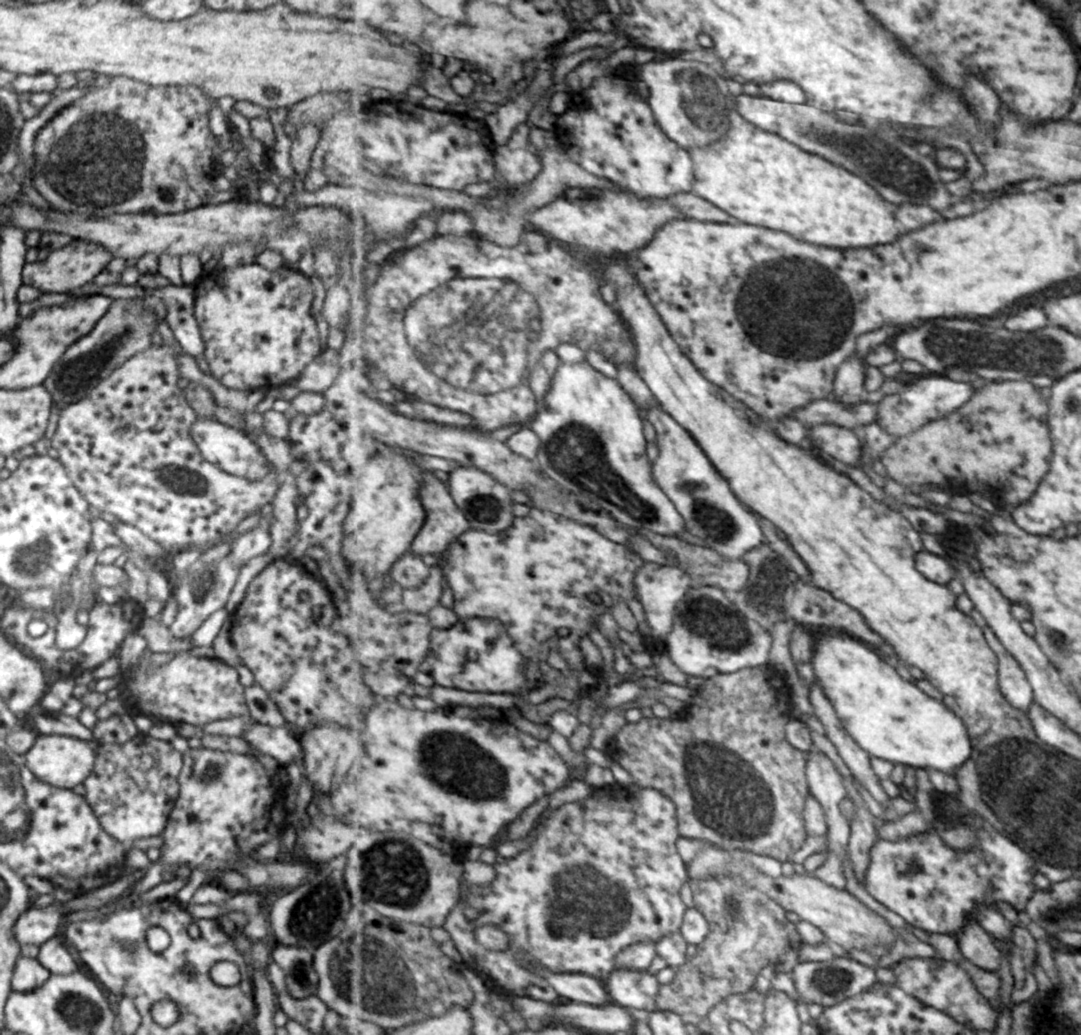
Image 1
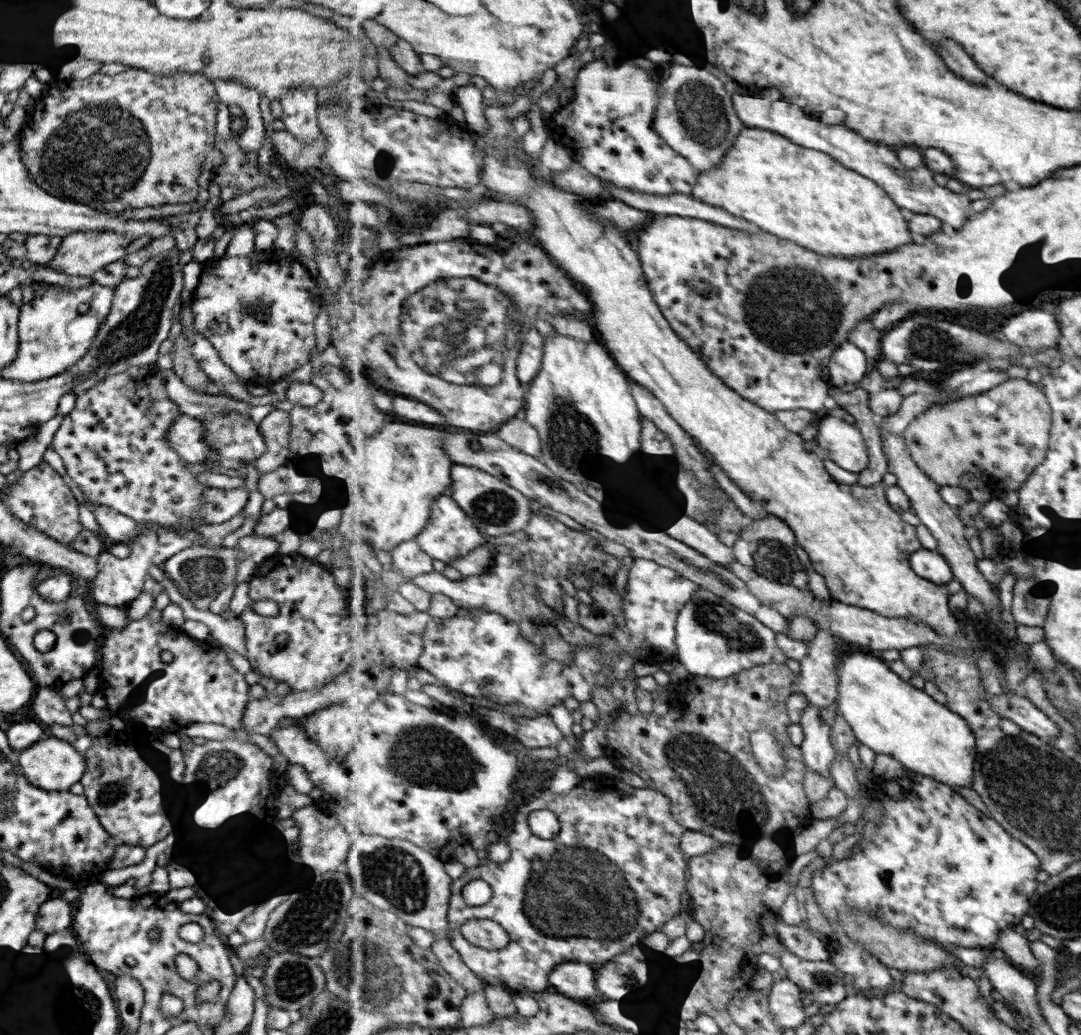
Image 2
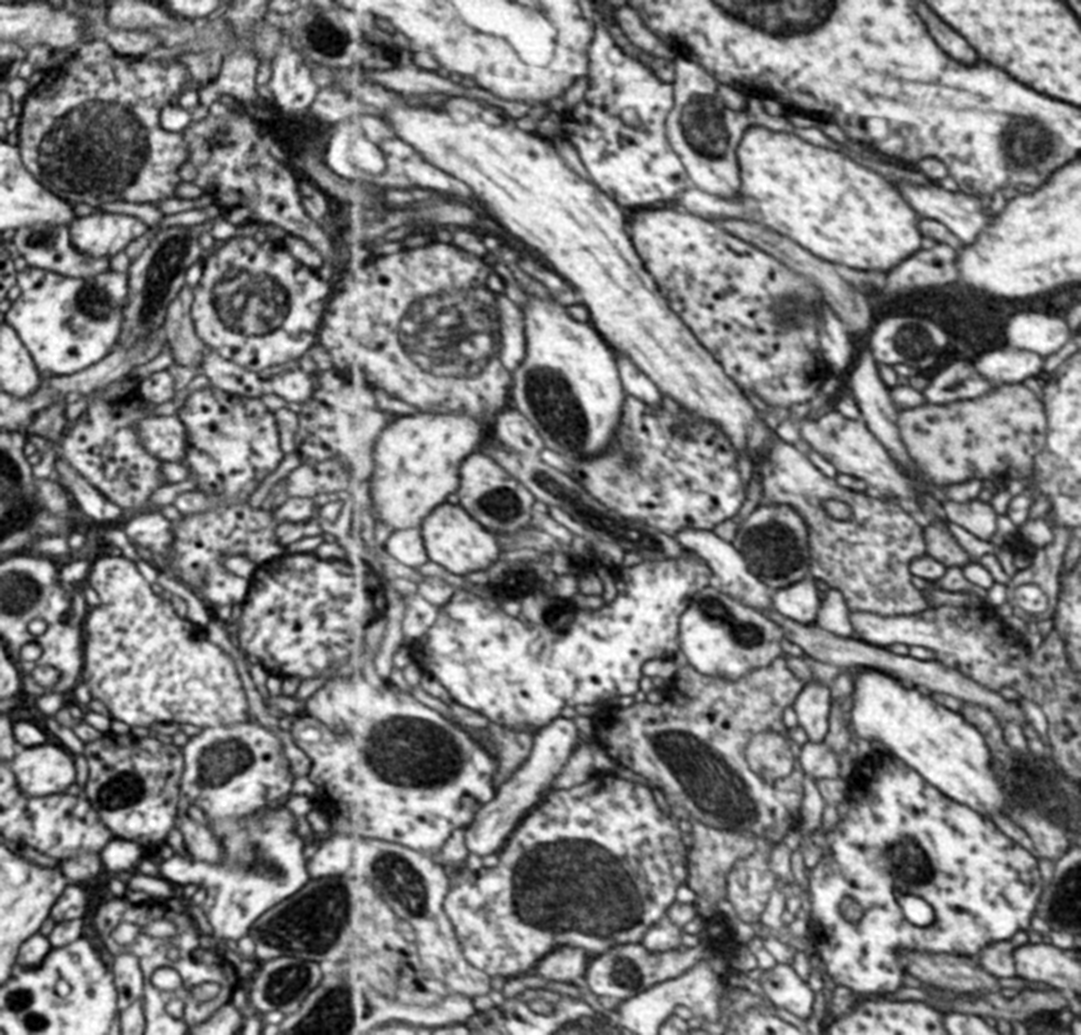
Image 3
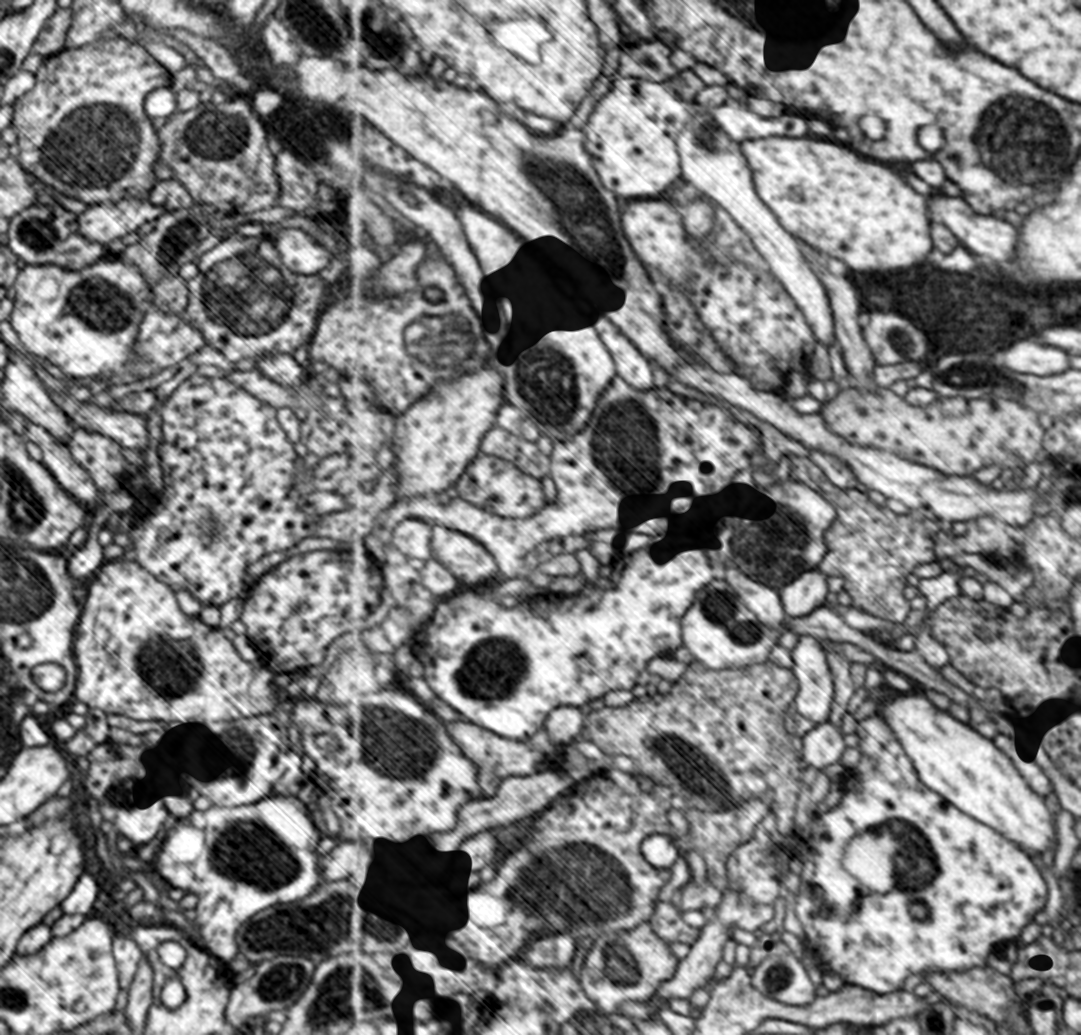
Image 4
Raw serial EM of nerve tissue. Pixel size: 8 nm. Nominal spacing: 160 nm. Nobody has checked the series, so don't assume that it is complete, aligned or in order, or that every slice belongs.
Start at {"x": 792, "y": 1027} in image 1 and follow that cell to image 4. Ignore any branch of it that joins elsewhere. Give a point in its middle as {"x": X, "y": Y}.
{"x": 782, "y": 979}

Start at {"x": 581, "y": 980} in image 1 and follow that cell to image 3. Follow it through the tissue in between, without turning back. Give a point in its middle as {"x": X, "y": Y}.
{"x": 567, "y": 964}

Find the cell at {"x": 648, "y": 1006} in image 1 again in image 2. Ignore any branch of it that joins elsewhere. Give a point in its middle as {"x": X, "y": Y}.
{"x": 627, "y": 979}

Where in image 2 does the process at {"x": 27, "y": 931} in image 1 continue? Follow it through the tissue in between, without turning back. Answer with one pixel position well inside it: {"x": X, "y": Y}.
{"x": 54, "y": 915}

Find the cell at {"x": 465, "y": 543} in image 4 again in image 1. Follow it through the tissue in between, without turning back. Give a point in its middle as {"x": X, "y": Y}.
{"x": 445, "y": 524}

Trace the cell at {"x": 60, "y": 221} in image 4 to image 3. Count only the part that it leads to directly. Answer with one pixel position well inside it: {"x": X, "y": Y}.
{"x": 44, "y": 246}

